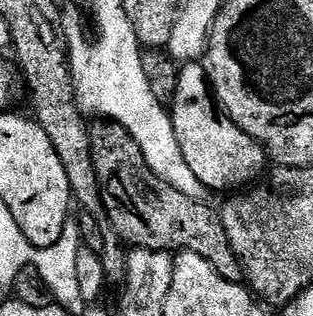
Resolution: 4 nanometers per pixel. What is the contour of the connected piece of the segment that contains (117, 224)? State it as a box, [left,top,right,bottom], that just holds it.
[90,120,243,280]

